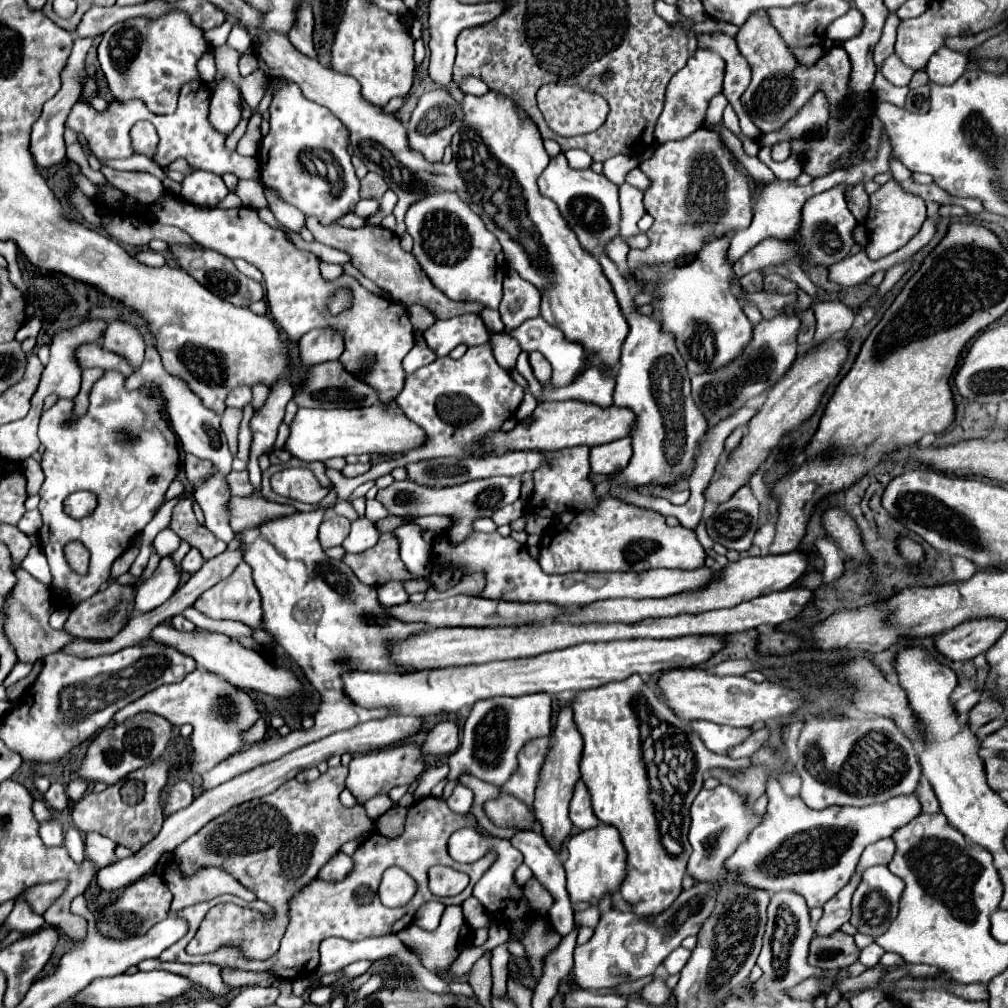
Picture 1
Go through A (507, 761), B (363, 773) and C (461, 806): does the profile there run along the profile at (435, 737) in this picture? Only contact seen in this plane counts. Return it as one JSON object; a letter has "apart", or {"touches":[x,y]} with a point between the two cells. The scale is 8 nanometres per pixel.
{"A":{"touches":[454,750]},"B":{"touches":[423,752]},"C":"apart"}

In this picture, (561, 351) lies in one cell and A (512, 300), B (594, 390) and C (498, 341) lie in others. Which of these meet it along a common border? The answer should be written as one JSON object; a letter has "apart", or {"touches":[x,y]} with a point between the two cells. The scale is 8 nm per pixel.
{"A":{"touches":[522,322]},"B":{"touches":[569,383]},"C":{"touches":[514,338]}}

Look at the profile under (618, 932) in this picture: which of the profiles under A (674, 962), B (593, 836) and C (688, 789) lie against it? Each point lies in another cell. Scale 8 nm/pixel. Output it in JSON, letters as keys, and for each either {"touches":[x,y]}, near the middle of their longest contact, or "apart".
{"A":{"touches":[669,954]},"B":{"touches":[602,896]},"C":{"touches":[660,912]}}

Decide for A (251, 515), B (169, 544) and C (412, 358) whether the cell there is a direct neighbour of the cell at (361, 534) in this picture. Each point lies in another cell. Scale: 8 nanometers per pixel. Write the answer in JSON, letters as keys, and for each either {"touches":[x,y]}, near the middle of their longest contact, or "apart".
{"A":"apart","B":"apart","C":"apart"}

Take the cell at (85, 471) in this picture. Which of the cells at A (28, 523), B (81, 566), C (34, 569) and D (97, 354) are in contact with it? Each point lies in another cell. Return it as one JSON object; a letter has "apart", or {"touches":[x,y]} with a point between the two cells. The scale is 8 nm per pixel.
{"A":{"touches":[41,518]},"B":{"touches":[68,564]},"C":{"touches":[47,564]},"D":{"touches":[116,371]}}

